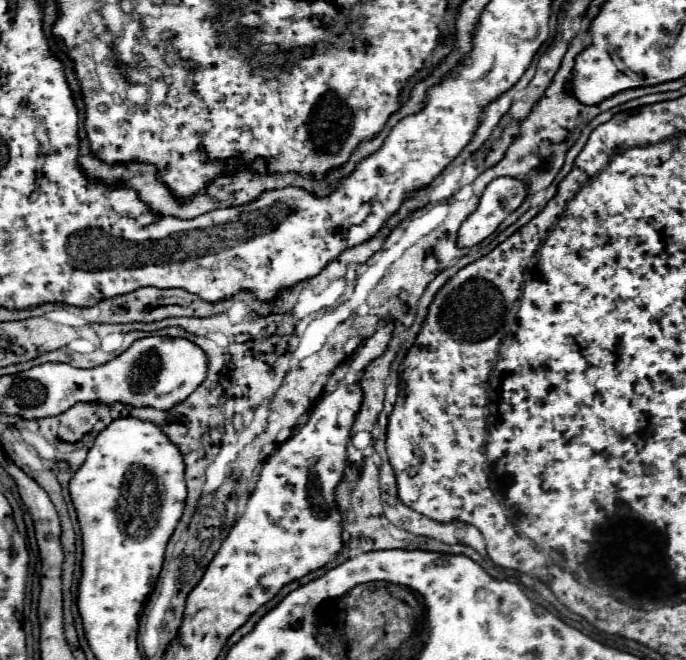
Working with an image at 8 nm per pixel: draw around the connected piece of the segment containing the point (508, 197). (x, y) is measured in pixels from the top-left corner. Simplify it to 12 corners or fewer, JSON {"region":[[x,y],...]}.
{"region":[[496,178],[460,226],[460,248],[488,238],[520,208],[528,182]]}

